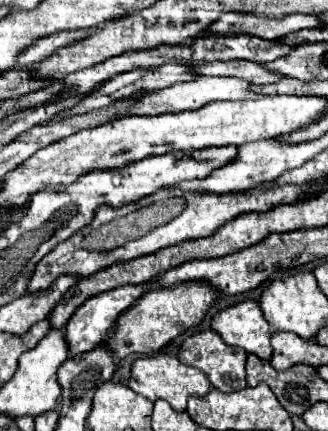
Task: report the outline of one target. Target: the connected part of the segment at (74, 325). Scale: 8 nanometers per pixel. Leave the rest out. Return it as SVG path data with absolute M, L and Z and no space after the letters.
M140 284L140 286L120 286L120 288L114 288L114 290L108 290L108 292L102 292L102 294L96 294L96 296L92 296L92 298L88 298L88 300L72 314L72 318L70 318L68 324L66 324L66 342L68 342L70 358L82 356L82 354L90 352L92 348L96 348L102 340L106 340L108 332L114 328L116 318L118 318L126 308L130 308L144 292L146 292L146 288L142 288L142 284Z

